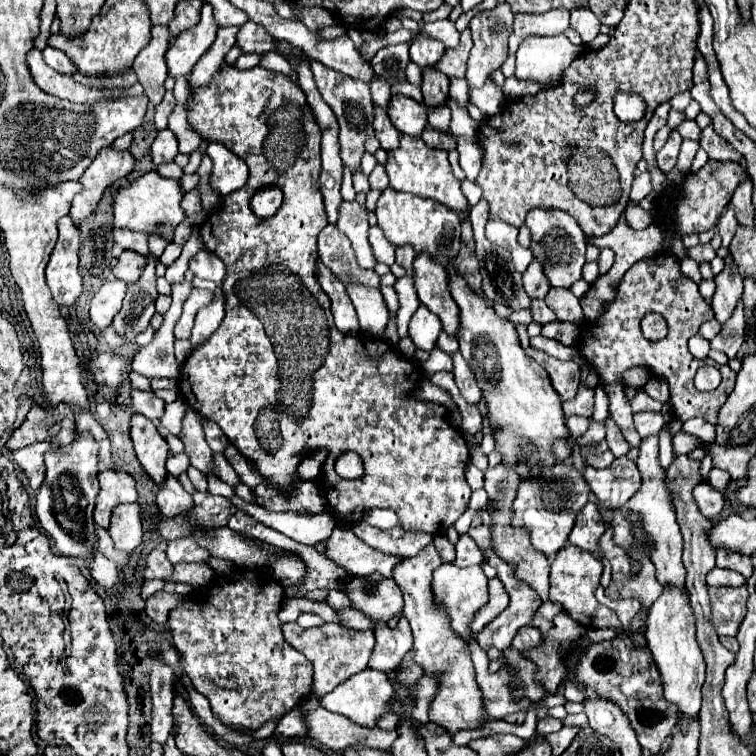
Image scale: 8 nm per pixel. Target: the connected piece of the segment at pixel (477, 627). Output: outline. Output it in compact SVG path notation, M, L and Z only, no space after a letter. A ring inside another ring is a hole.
M491 578L489 580L489 602L473 616L473 620L469 624L471 638L475 638L495 614L503 612L503 608L507 608L507 604L509 604L509 596L507 596L507 592L503 588L503 582L497 580L497 578Z

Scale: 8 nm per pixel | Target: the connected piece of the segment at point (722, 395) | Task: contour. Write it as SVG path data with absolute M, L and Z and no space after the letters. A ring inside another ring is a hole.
M661 252L653 258L643 258L635 262L621 282L615 288L617 296L611 302L603 302L601 314L595 322L587 322L581 338L577 340L577 350L585 358L585 362L599 374L603 384L615 384L623 380L625 370L633 366L645 366L651 374L661 376L669 384L669 404L675 410L675 420L685 422L689 418L703 418L711 424L717 420L717 412L723 406L723 400L727 400L733 384L735 384L735 372L723 370L723 382L711 390L711 392L699 392L693 384L695 372L703 364L715 364L713 360L697 360L689 348L687 340L697 334L699 326L705 320L713 318L711 306L703 300L699 294L699 288L693 280L687 280L681 274L679 258L671 252ZM657 312L661 314L669 324L669 334L663 340L651 342L641 332L641 320L645 314Z

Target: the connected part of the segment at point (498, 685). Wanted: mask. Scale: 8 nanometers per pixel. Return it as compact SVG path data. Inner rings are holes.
M471 640L469 648L471 648L471 660L475 664L479 688L483 688L483 698L487 700L487 712L491 712L491 716L501 720L503 716L507 716L507 714L511 714L515 710L523 710L529 707L537 708L538 719L542 719L547 715L546 707L539 709L536 702L527 698L521 699L521 702L513 702L511 700L511 691L509 690L510 676L508 672L505 670L499 670L496 673L489 672L487 670L489 658L479 648L479 644L475 644L475 640Z

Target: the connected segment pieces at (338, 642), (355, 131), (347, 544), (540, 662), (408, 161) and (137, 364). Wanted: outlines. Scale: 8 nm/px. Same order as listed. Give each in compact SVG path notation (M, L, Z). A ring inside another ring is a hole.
M296 622L285 623L282 625L282 632L285 640L303 652L309 662L315 668L313 674L313 694L317 698L325 696L331 692L337 684L347 680L347 676L353 676L355 672L361 672L367 668L367 660L371 654L371 648L375 646L375 638L371 636L371 630L351 630L339 624L323 624L321 628L307 628L303 630Z
M275 40L275 50L283 56L283 58L301 58L301 60L309 60L311 62L311 70L315 74L315 82L317 82L317 90L321 92L323 100L331 106L331 110L335 112L337 116L337 122L341 126L341 132L339 132L339 144L341 144L341 160L343 164L355 172L361 164L361 156L365 154L365 140L373 138L375 136L375 128L373 128L373 116L375 116L375 104L373 104L373 98L371 98L371 90L367 84L355 80L355 78L349 78L349 76L343 76L341 72L335 72L323 64L319 64L317 60L311 60L301 48L295 48L293 44L289 44L287 40Z
M337 524L329 540L325 540L325 558L339 564L349 574L369 576L371 572L381 572L383 576L391 576L391 568L399 556L387 556L383 552L375 552L375 548L363 544L355 538L348 527Z
M565 612L557 614L553 628L539 648L525 652L525 658L537 664L537 680L547 688L547 692L555 692L557 686L565 678L563 656L575 646L575 642L585 634L585 628L575 624Z
M401 136L401 146L395 152L389 152L385 170L389 176L389 186L393 190L435 200L435 202L451 208L459 216L459 220L469 218L469 204L465 202L465 196L461 192L461 182L451 172L447 152L427 148L427 144L423 144L421 138L411 140L409 136Z
M192 283L172 285L172 303L164 314L160 328L147 346L139 348L133 358L133 370L147 378L177 378L181 364L175 360L173 330L180 318L184 301L191 293Z

